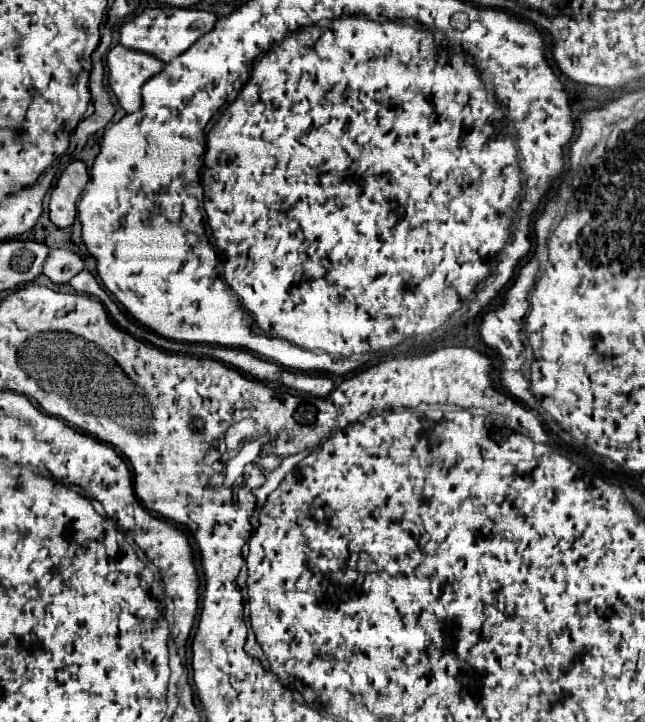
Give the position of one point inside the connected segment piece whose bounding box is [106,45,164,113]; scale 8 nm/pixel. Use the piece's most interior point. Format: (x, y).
(127, 70)

